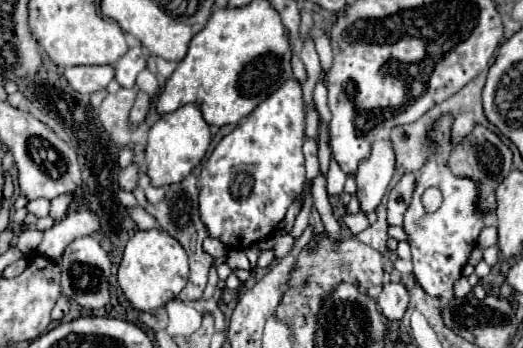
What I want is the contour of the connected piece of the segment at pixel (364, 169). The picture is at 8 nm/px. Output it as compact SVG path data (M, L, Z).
M387 139L375 141L371 145L371 153L363 159L353 175L357 183L357 199L361 203L363 213L371 213L379 207L387 187L391 183L395 171L395 155L391 143Z

